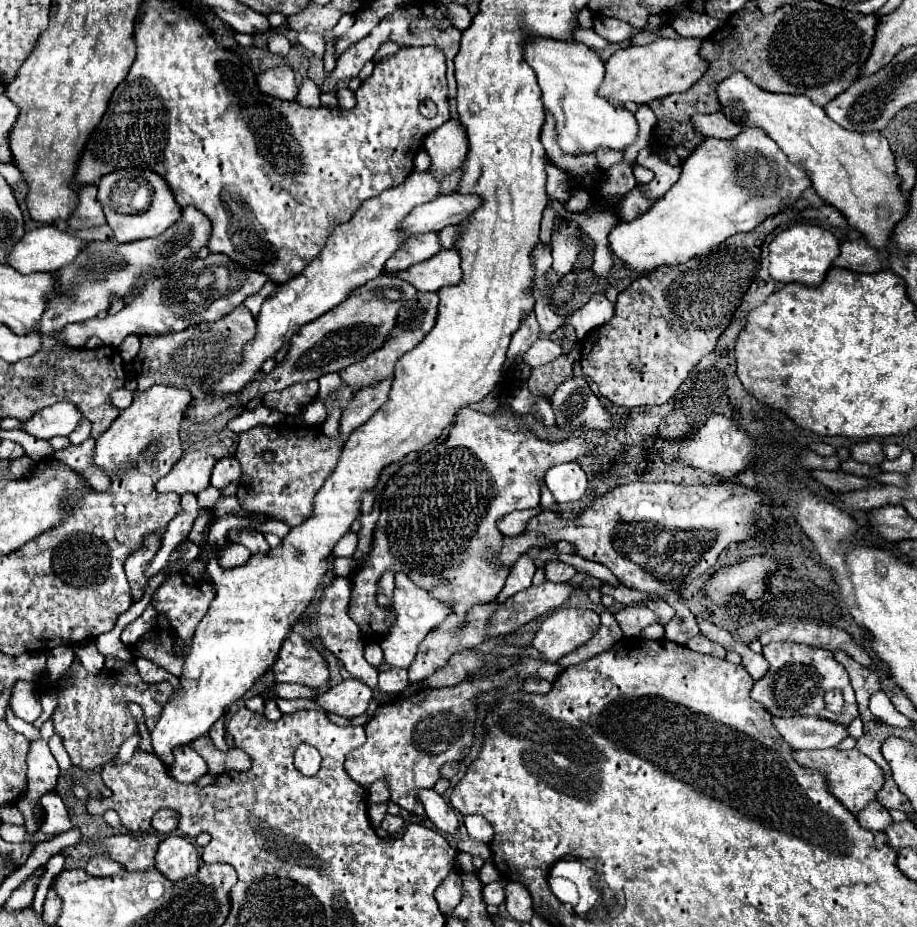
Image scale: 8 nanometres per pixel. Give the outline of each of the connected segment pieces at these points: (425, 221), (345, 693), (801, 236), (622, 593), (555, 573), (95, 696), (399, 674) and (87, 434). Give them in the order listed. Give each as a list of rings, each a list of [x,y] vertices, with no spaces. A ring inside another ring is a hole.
[[[447,194],[439,196],[427,204],[413,208],[413,212],[403,222],[405,234],[423,234],[423,232],[439,232],[449,224],[463,222],[469,218],[475,208],[483,204],[483,198],[475,194]]]
[[[343,680],[341,684],[321,694],[317,702],[327,712],[333,712],[345,718],[353,718],[353,716],[361,716],[367,710],[371,698],[373,694],[369,686],[363,684],[361,680]]]
[[[793,224],[779,232],[769,244],[769,274],[783,284],[799,282],[805,286],[819,286],[837,256],[839,240],[829,230],[815,224]]]
[[[603,584],[601,586],[601,594],[607,594],[611,598],[615,598],[617,602],[621,604],[637,604],[637,602],[643,602],[647,598],[657,598],[657,596],[651,596],[651,594],[641,594],[637,590],[629,590],[625,588],[623,584],[621,586],[611,586],[611,584]]]
[[[551,560],[545,564],[545,576],[551,582],[569,582],[575,574],[577,574],[577,568],[561,560]]]
[[[107,658],[105,668],[97,676],[87,674],[85,668],[77,662],[73,662],[69,674],[75,676],[75,682],[59,694],[59,704],[53,712],[53,722],[55,732],[63,738],[63,746],[71,756],[71,762],[85,770],[103,766],[103,762],[113,758],[119,746],[137,730],[137,722],[127,710],[127,702],[137,702],[145,712],[147,728],[153,728],[163,710],[163,702],[167,702],[173,694],[173,686],[169,682],[145,684],[139,678],[133,662],[123,664],[117,658]]]
[[[389,668],[385,672],[379,672],[379,688],[383,692],[403,692],[409,686],[407,682],[407,670],[405,668]]]
[[[87,420],[81,422],[81,426],[77,426],[77,430],[73,434],[69,434],[69,440],[73,444],[81,444],[81,442],[85,442],[89,438],[91,438],[91,422],[87,422]]]

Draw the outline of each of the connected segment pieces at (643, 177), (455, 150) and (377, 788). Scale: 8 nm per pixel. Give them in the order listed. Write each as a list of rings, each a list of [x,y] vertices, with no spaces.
[[[639,164],[633,166],[633,174],[638,184],[647,184],[654,177],[654,173],[651,170]]]
[[[451,118],[423,140],[423,148],[431,156],[431,170],[453,172],[467,156],[467,132],[457,118]]]
[[[379,780],[370,786],[368,800],[372,803],[384,803],[390,800],[389,788],[384,780]]]

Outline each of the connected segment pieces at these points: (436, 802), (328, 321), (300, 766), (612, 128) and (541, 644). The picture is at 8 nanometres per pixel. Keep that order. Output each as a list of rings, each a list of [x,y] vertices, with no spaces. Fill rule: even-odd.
[[[419,790],[419,800],[425,806],[425,814],[435,824],[435,828],[443,834],[455,834],[459,828],[455,810],[435,792],[435,790]]]
[[[381,274],[375,280],[369,280],[359,290],[355,290],[347,300],[343,300],[337,308],[329,310],[327,314],[313,320],[311,324],[301,326],[295,338],[291,338],[291,348],[285,360],[277,364],[269,376],[259,372],[255,380],[243,390],[241,394],[243,406],[251,398],[263,396],[265,392],[283,390],[291,384],[315,380],[329,372],[341,372],[353,362],[359,362],[367,354],[379,350],[389,338],[391,330],[395,328],[395,316],[407,302],[411,302],[411,298],[415,298],[415,294],[417,294],[415,286],[411,286],[409,282],[397,276]]]
[[[301,744],[301,746],[295,750],[295,768],[297,768],[301,774],[313,776],[313,774],[319,770],[319,764],[321,764],[321,756],[319,756],[319,752],[315,750],[315,746]]]
[[[535,38],[535,42],[529,42],[525,48],[525,60],[535,70],[539,86],[543,90],[543,106],[553,114],[555,128],[559,132],[559,146],[563,146],[563,152],[567,154],[593,154],[599,148],[605,150],[619,150],[625,152],[627,146],[631,146],[637,140],[639,124],[635,120],[635,114],[629,112],[623,106],[611,104],[607,98],[599,96],[599,86],[605,76],[605,64],[597,56],[595,50],[581,42],[557,42],[551,38]]]
[[[587,608],[555,610],[537,630],[533,646],[549,660],[557,662],[561,656],[585,644],[599,628],[599,614]]]

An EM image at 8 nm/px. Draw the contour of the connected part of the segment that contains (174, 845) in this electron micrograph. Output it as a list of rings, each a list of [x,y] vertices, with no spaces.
[[[177,832],[169,834],[159,844],[155,860],[155,868],[173,882],[177,882],[183,876],[195,874],[199,868],[199,852],[195,844],[187,836],[181,836]]]

